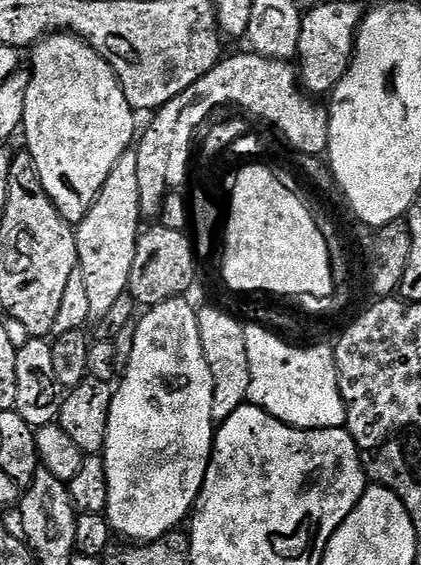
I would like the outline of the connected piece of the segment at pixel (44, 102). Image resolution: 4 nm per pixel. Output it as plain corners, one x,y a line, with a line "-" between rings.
72,32
53,33
33,47
31,69
39,90
36,98
27,103
22,130
26,132
27,151
34,161
39,182
46,191
59,196
68,186
83,206
90,206
102,193
120,159
133,147
140,126
113,66
79,38

